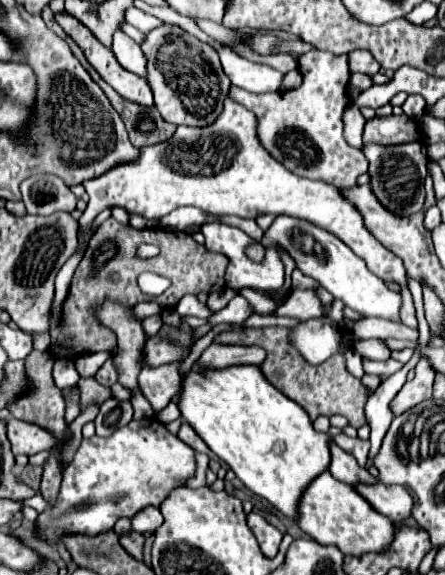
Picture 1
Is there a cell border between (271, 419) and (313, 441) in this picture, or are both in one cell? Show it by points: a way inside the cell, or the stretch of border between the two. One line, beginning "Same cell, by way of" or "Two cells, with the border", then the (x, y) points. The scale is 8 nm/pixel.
Same cell, by way of (291, 430)

